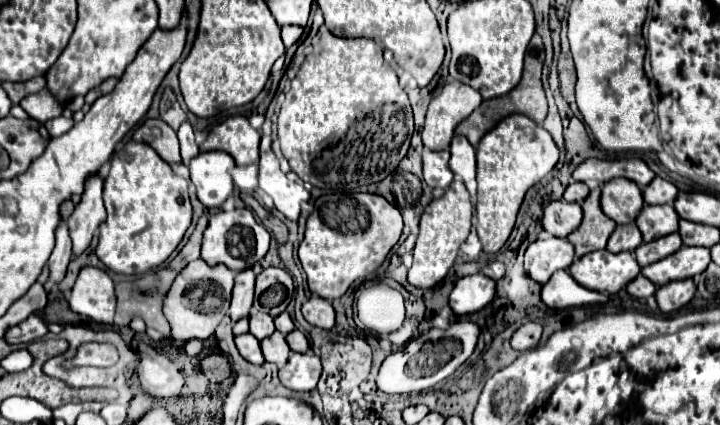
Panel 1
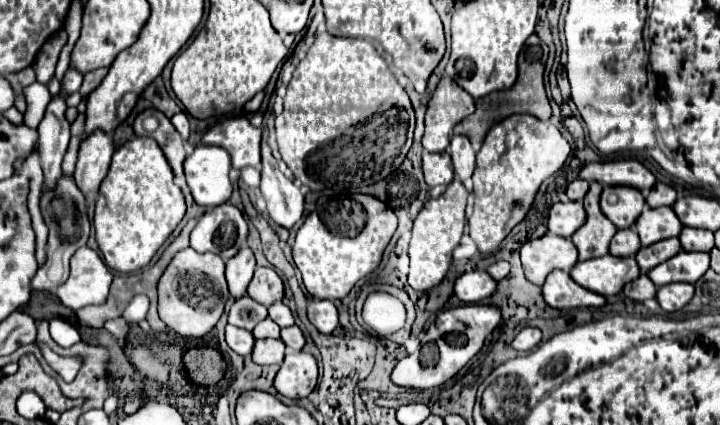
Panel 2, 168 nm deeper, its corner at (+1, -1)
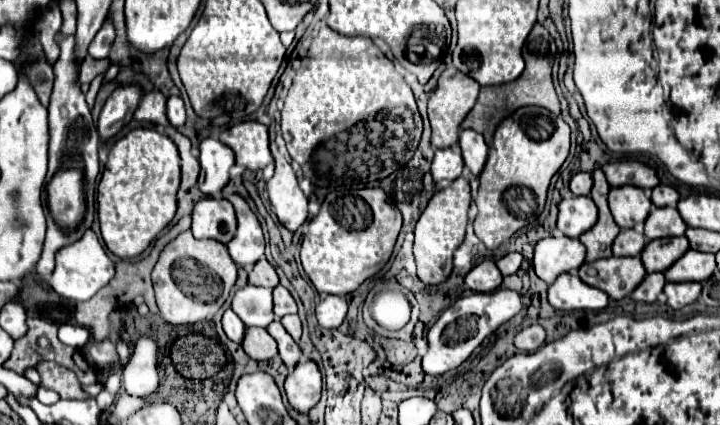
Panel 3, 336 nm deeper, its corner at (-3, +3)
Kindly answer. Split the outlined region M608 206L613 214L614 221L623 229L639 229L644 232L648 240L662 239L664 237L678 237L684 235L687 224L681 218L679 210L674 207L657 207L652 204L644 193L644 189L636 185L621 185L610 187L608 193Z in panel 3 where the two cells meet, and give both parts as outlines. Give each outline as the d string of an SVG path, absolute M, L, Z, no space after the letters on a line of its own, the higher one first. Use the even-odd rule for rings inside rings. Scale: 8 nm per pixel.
M621 185L610 187L608 206L619 228L641 230L649 216L652 201L646 197L641 187Z
M652 204L642 231L648 240L655 240L684 235L686 229L687 224L681 218L678 209L674 207L662 208Z

